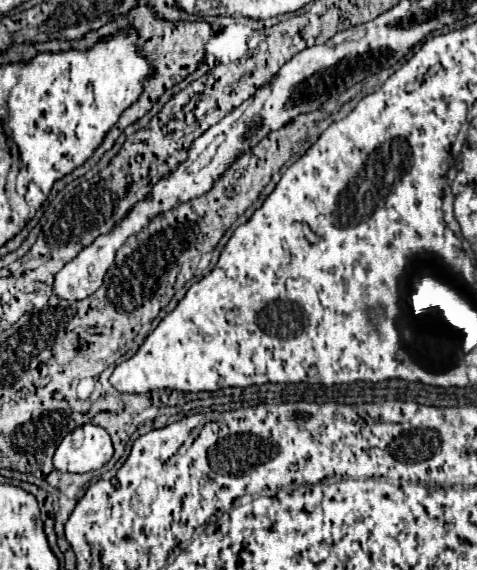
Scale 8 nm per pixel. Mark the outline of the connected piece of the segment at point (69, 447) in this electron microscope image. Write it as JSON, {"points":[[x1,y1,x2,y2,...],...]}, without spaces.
{"points":[[84,424,70,432,54,454,54,466,60,472,82,474,102,468,114,454,110,436,104,428]]}

